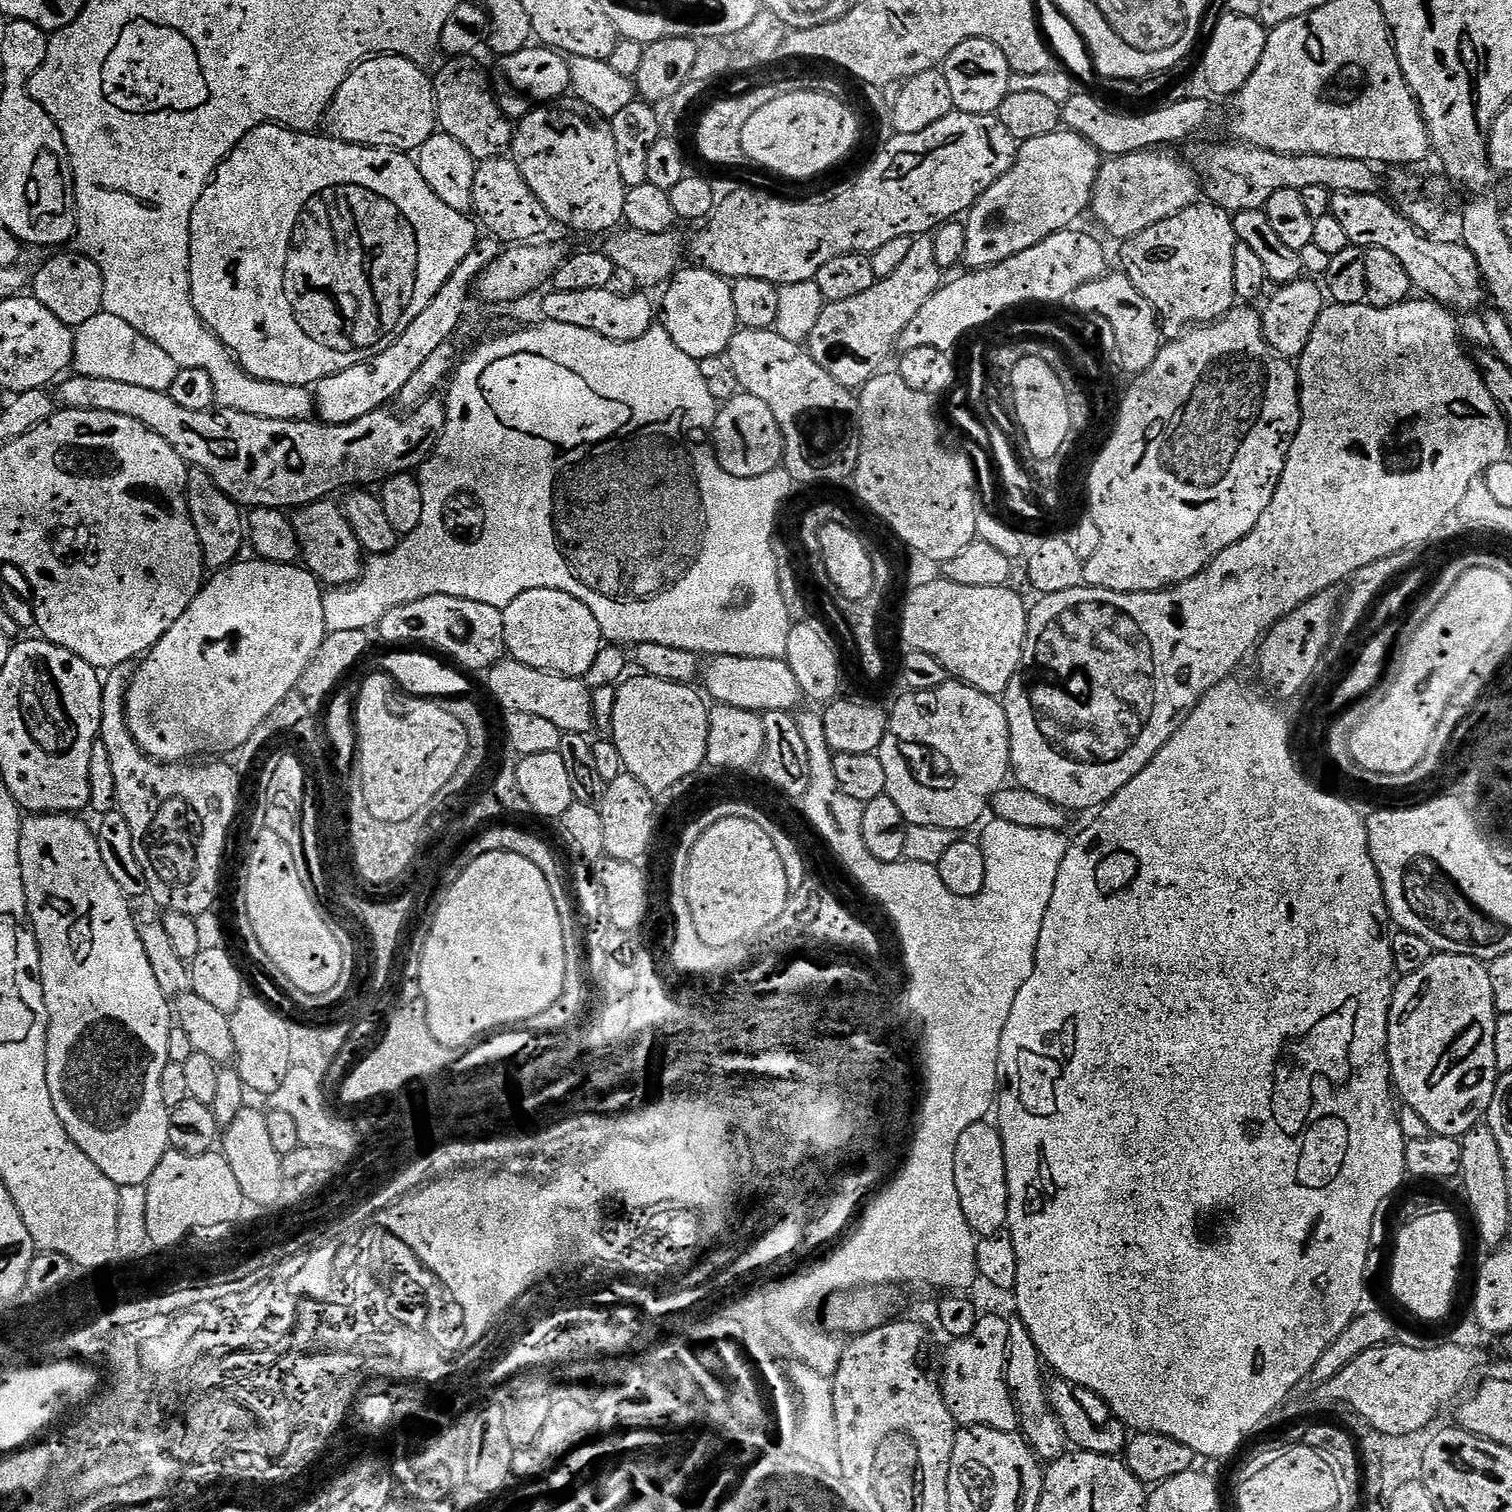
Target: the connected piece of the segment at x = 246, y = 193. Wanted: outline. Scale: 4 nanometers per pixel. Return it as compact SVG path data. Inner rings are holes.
M263 124L250 130L246 134L246 138L242 138L240 145L221 162L216 170L216 175L202 190L202 198L198 198L198 206L194 206L194 214L190 214L190 238L192 239L190 242L192 301L194 302L194 310L198 310L204 325L228 347L228 351L235 356L241 368L249 376L259 380L269 380L272 384L289 384L295 388L302 388L315 386L322 378L330 378L358 362L382 354L382 350L386 350L386 346L394 346L394 342L398 342L398 338L402 338L402 334L406 334L410 322L414 322L414 318L418 318L418 314L422 314L422 310L426 310L426 306L430 306L430 302L438 294L438 290L442 290L442 286L450 278L450 274L454 274L454 270L458 270L462 258L466 258L466 254L470 254L470 250L478 239L478 224L471 215L458 210L450 210L450 206L446 206L446 202L442 202L442 198L438 198L438 194L434 194L434 190L430 190L430 186L426 186L426 178L422 178L420 167L407 152L396 152L393 148L364 148L360 144L347 144L341 140L333 140L327 134L295 132L292 128L285 128L282 124Z

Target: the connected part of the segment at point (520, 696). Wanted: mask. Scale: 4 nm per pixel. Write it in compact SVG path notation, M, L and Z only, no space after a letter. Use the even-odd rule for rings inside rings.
M505 658L487 669L487 676L488 692L501 704L504 712L521 712L547 718L563 733L573 732L588 736L593 731L592 689L581 677L558 676L555 672L534 670L511 658Z

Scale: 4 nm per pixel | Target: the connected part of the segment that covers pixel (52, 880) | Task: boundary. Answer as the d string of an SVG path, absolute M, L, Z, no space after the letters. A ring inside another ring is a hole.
M32 814L20 825L20 865L22 866L22 886L26 890L28 917L32 920L32 929L40 951L40 977L44 1001L48 1011L48 1046L46 1052L46 1082L50 1086L50 1098L54 1102L54 1110L70 1138L114 1182L117 1188L126 1186L147 1185L149 1178L158 1170L158 1162L170 1151L170 1110L166 1102L162 1102L162 1070L166 1070L168 1055L166 1042L170 1038L170 1030L174 1027L174 1012L170 1007L170 999L162 992L154 976L153 967L143 949L139 937L137 917L132 917L129 897L110 878L110 870L106 870L106 862L102 862L102 850L98 850L96 833L80 821L76 814Z

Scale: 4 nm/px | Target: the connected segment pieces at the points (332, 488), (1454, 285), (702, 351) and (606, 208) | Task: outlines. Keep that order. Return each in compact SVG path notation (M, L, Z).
M72 374L67 378L61 379L58 387L60 387L60 396L58 392L58 400L65 409L77 408L78 410L86 410L87 412L122 414L126 418L134 418L138 422L142 422L142 426L146 426L151 432L158 434L158 438L170 442L170 446L174 446L174 450L184 460L185 464L191 466L193 469L206 473L233 502L239 504L241 509L244 510L251 510L254 508L278 508L281 510L289 510L288 508L292 508L291 510L299 510L304 508L307 504L313 504L315 500L326 500L335 497L334 494L339 488L348 490L353 486L379 486L383 484L384 481L390 479L391 476L397 476L403 472L412 472L413 469L423 464L424 461L435 452L437 444L440 443L444 435L444 423L446 422L446 414L444 413L446 404L445 401L440 398L433 398L426 402L422 402L422 406L418 406L407 414L400 414L404 416L395 416L392 410L380 408L376 412L366 414L366 418L358 418L349 424L325 424L316 418L310 420L258 418L254 414L242 414L238 410L230 410L229 408L220 408L219 410L209 410L207 412L186 410L186 406L178 406L178 402L174 402L174 398L169 396L167 392L146 390L142 386L133 386L127 384L127 382L113 382L110 378L90 378L89 376Z
M1335 193L1331 197L1330 214L1344 227L1351 247L1377 248L1396 255L1406 274L1410 274L1413 289L1427 299L1457 313L1472 312L1477 307L1476 312L1485 303L1484 280L1480 277L1478 262L1474 262L1474 254L1470 254L1463 243L1443 244L1440 240L1432 240L1436 238L1431 235L1419 232L1383 195Z
M684 266L668 281L663 292L662 327L674 338L674 346L698 362L723 357L730 338L734 338L738 330L732 284L705 268Z
M564 98L559 102L533 108L515 125L510 159L518 166L518 170L522 170L522 178L526 178L530 190L538 194L538 202L546 206L557 225L565 224L576 232L604 232L603 234L621 227L628 189L618 170L618 150L614 147L612 125L582 101Z

